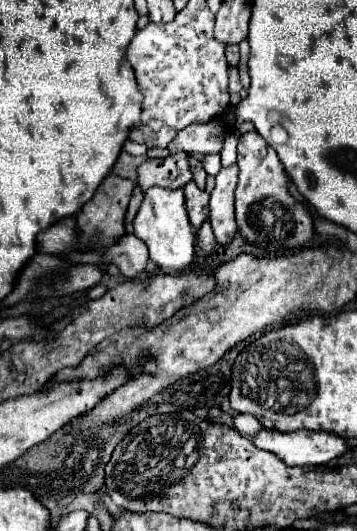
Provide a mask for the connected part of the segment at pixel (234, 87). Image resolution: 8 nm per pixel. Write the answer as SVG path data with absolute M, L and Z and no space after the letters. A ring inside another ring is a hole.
M229 69L229 93L231 93L231 105L237 105L241 101L239 97L241 83L239 83L239 69Z

